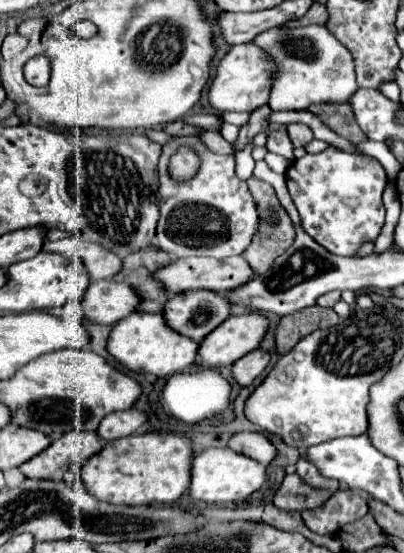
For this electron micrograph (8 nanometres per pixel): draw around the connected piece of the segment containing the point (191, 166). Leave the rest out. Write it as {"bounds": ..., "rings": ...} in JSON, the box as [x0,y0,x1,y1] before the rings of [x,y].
{"bounds":[168,146,200,182],"rings":[[[180,146],[170,158],[168,172],[174,182],[184,182],[184,180],[192,180],[196,176],[198,166],[200,166],[200,158],[198,158],[196,150],[192,150],[190,146]]]}

